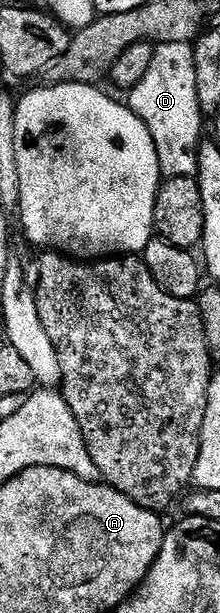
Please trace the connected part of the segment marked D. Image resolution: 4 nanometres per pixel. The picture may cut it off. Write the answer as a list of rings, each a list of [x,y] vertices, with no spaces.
[[[163,43],[154,50],[151,57],[151,69],[147,69],[147,77],[143,77],[143,81],[139,81],[139,85],[135,85],[133,91],[128,92],[127,106],[132,109],[135,114],[143,121],[143,125],[147,125],[147,129],[151,133],[151,141],[155,141],[155,153],[159,157],[159,165],[161,166],[161,174],[165,177],[193,177],[197,173],[197,150],[201,148],[203,136],[201,136],[201,122],[203,116],[199,109],[199,93],[197,92],[197,82],[195,81],[195,61],[193,60],[193,43]]]

